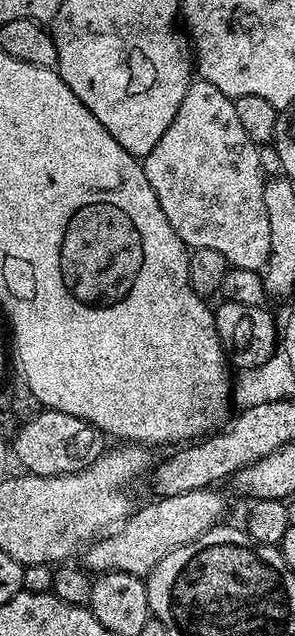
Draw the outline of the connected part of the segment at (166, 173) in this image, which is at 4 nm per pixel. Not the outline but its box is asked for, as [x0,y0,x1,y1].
[142,80,270,271]

